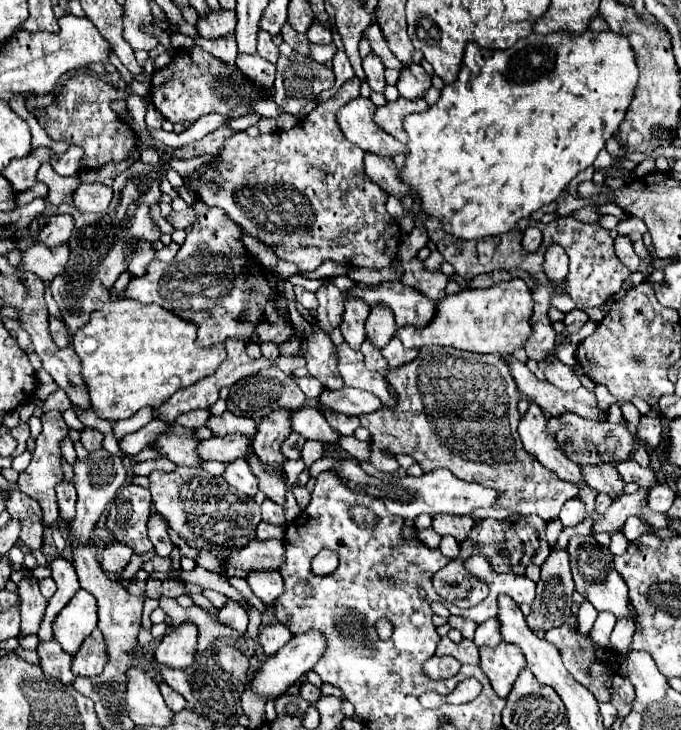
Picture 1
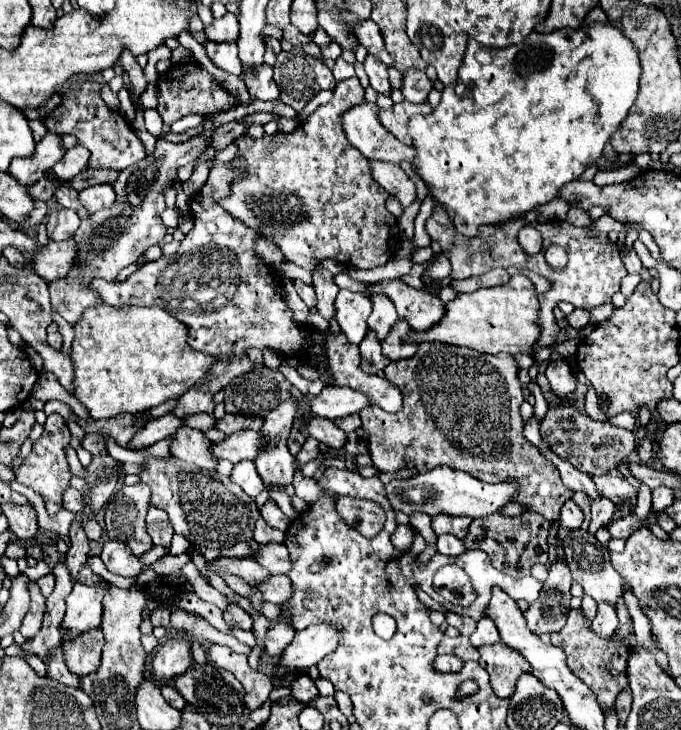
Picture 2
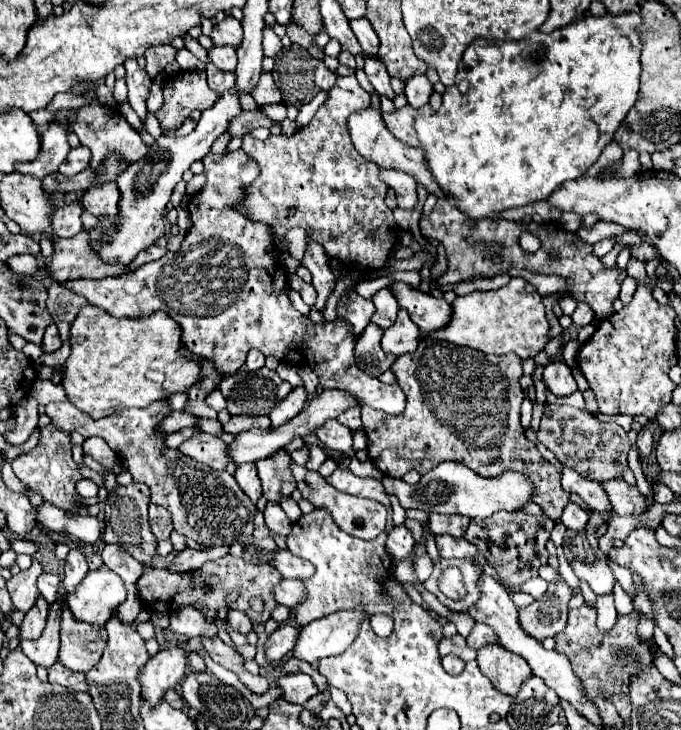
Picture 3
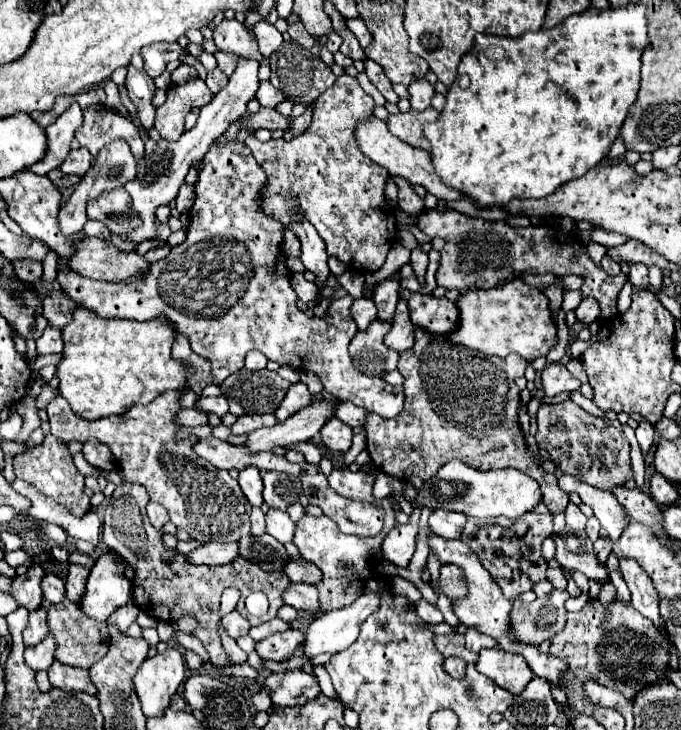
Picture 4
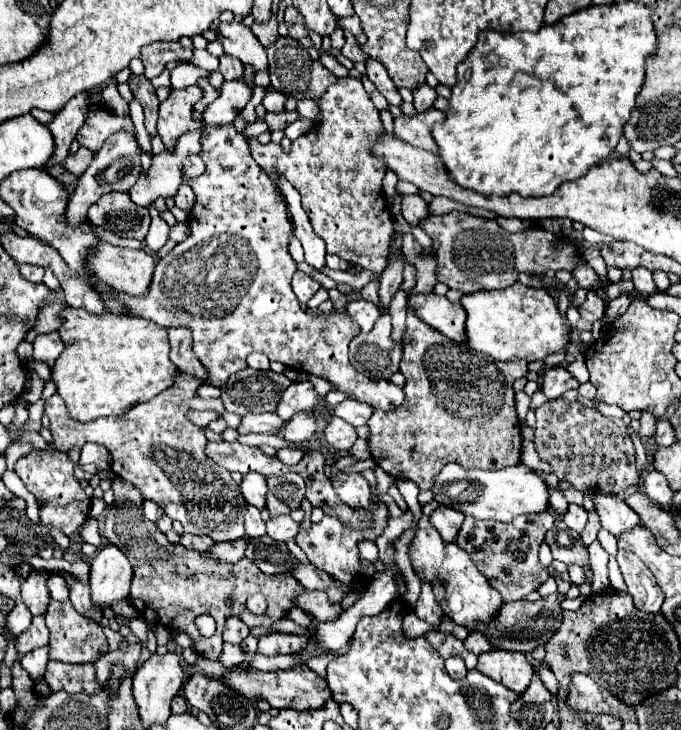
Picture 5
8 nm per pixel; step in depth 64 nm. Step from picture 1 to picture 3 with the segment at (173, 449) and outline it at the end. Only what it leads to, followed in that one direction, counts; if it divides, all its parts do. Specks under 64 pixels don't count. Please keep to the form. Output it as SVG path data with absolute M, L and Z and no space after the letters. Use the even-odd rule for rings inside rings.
M212 434L192 436L190 440L178 446L182 454L188 454L198 462L216 470L226 470L226 466L232 462L228 460L228 452L224 452L224 448L226 448L226 442L222 442L218 436L212 436Z

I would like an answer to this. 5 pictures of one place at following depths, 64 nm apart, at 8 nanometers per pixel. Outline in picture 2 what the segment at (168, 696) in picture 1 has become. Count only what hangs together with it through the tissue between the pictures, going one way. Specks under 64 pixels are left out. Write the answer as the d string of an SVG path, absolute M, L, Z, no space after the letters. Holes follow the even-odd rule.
M164 684L164 686L160 686L160 690L162 690L162 696L164 696L164 700L166 700L170 706L174 706L176 710L184 710L186 702L182 700L180 692L178 692L174 686L170 686L170 684Z

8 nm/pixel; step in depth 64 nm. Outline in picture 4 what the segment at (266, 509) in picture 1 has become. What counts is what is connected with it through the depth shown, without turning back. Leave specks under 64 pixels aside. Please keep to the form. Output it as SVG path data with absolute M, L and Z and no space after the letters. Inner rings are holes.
M268 510L266 514L266 532L270 536L274 536L278 542L286 544L292 540L296 530L296 524L290 520L290 516L286 512L278 512L278 510Z

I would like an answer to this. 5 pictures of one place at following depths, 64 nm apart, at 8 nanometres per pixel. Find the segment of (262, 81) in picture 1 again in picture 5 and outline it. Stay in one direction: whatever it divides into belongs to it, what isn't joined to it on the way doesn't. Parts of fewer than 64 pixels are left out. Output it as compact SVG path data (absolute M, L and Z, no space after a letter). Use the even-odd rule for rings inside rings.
M268 90L266 96L264 96L264 100L262 100L262 104L264 104L264 108L266 108L268 112L278 114L278 112L284 112L286 96L280 94L280 92L272 92L272 90Z

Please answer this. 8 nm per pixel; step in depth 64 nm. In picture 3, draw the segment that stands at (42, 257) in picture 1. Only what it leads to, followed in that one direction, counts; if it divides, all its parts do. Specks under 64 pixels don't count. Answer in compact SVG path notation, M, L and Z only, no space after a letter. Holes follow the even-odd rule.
M80 232L72 238L58 238L54 244L54 256L46 264L46 274L58 282L70 278L108 278L122 276L130 264L104 264L100 256L92 252L88 232Z

